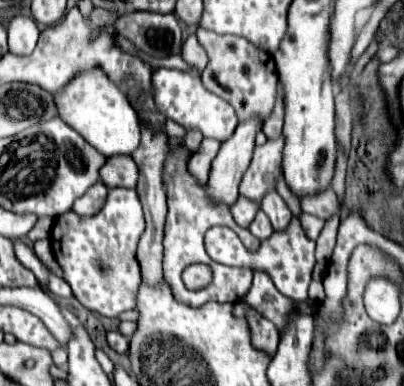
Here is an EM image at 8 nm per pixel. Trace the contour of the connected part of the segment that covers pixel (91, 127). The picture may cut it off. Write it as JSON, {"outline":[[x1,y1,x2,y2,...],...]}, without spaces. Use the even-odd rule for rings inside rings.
{"outline":[[91,68,79,72,69,84,53,94,57,116,65,120,75,132,81,132,89,144,93,144,103,156,115,154,131,154,139,144,139,118,131,108,127,96,115,82,111,82,101,68]]}

